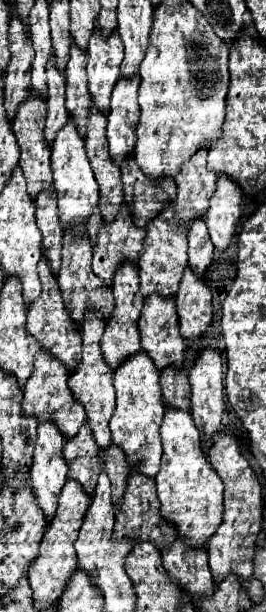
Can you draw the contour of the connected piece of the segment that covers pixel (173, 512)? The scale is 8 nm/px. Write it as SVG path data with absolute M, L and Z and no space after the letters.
M165 409L163 425L163 459L161 471L155 477L157 497L161 503L161 517L167 519L179 533L179 537L193 549L207 547L207 541L217 531L223 519L223 483L209 465L199 431L191 413L179 409Z

